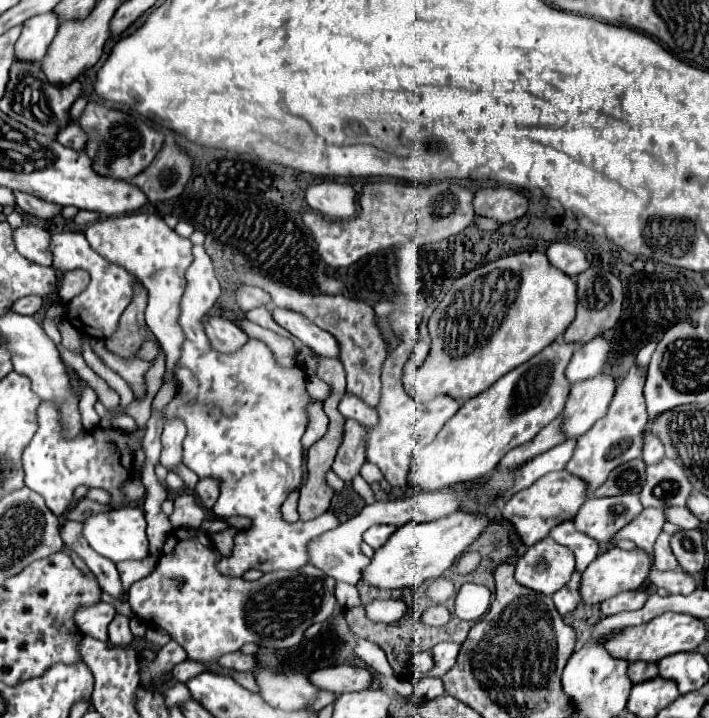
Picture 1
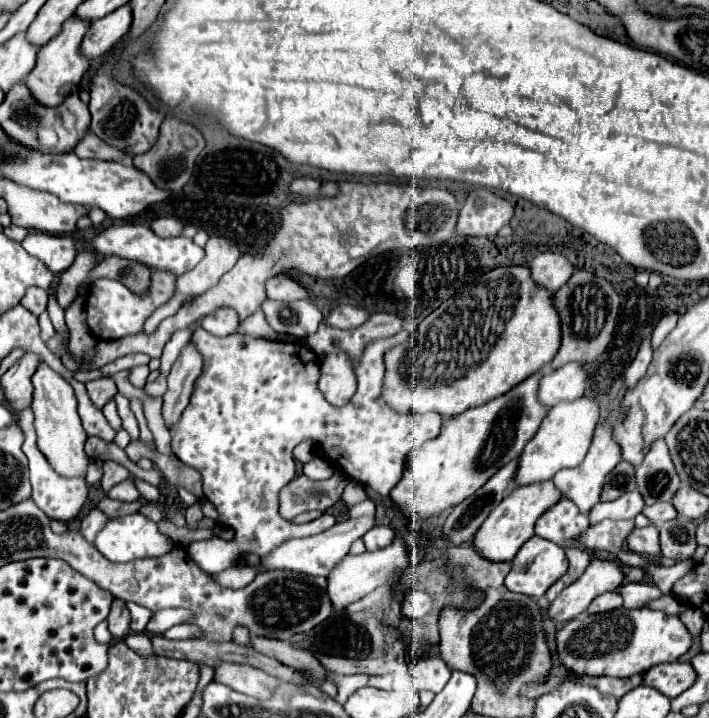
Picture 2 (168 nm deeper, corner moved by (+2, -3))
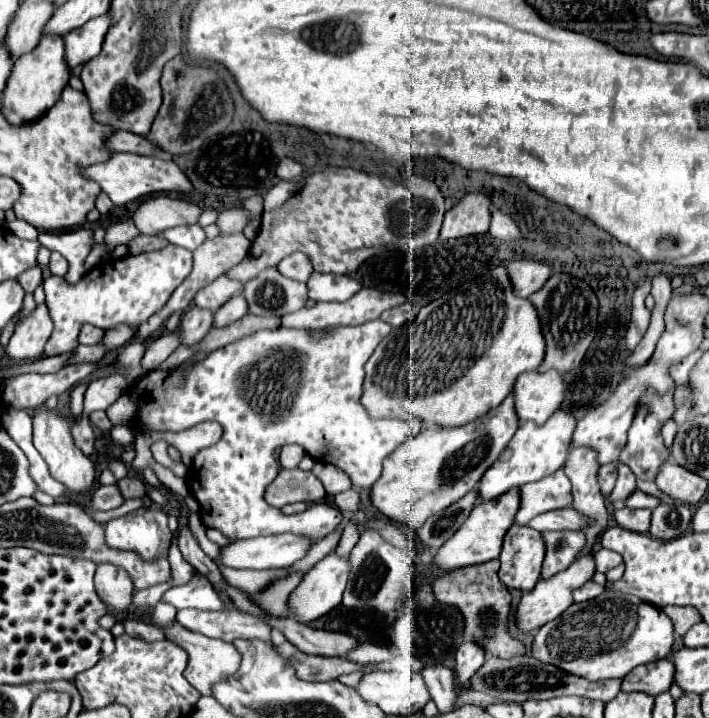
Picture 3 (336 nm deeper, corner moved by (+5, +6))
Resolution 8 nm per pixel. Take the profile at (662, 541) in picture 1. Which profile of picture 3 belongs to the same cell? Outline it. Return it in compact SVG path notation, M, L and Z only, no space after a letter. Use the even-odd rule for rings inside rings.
M620 508L620 510L614 510L614 520L618 526L626 528L626 530L632 530L632 532L648 532L648 526L650 526L650 516L652 516L652 510L648 508L642 508L642 510L632 510L632 508Z

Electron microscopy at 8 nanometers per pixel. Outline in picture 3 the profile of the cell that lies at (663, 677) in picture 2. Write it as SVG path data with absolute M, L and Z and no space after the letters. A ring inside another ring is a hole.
M664 658L660 662L650 662L648 666L636 666L628 678L622 680L622 692L644 692L658 696L670 690L674 682L674 664Z

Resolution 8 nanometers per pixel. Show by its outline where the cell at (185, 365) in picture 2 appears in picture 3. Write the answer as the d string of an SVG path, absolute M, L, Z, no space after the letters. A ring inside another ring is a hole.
M190 306L180 322L180 332L182 332L182 344L196 344L200 342L208 328L214 322L214 312L210 310L200 310L198 306Z

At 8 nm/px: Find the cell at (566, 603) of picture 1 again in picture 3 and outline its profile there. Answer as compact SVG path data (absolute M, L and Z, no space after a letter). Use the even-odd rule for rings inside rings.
M550 530L542 532L546 544L546 556L542 564L542 578L550 578L560 570L566 570L580 554L586 536L578 530Z

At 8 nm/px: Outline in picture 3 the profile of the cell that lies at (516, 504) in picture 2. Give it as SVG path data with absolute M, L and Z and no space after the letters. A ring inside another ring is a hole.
M514 488L508 494L502 494L500 498L494 498L486 504L474 506L472 514L456 530L456 534L434 552L432 566L442 570L442 572L450 572L454 568L466 568L472 564L482 564L482 562L488 562L492 558L498 558L500 550L502 550L502 540L504 540L508 528L514 524L518 504L520 504L520 496L518 496L518 490Z

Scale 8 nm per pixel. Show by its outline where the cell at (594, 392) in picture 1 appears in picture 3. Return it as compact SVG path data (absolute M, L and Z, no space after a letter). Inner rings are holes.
M564 410L554 412L552 418L548 418L548 422L544 426L536 426L532 422L522 422L518 426L516 434L512 436L512 440L508 442L508 446L504 448L504 452L500 454L500 458L484 472L484 476L478 484L478 504L494 500L512 488L520 488L528 482L536 482L536 480L556 472L566 462L574 428L576 428L574 416Z

